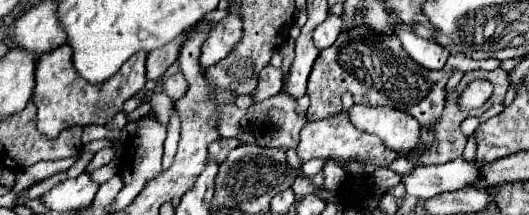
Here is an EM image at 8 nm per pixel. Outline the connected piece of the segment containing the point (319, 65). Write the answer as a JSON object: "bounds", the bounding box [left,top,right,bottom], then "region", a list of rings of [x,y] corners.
{"bounds":[306,26,500,128],"region":[[[356,26],[356,28],[350,28],[346,34],[340,34],[330,48],[324,48],[324,52],[318,54],[316,64],[312,66],[312,72],[308,78],[308,92],[306,92],[310,96],[308,120],[320,120],[326,116],[340,114],[340,108],[342,108],[340,98],[348,90],[354,94],[354,102],[358,104],[370,104],[370,106],[386,104],[386,106],[408,112],[424,128],[432,128],[432,124],[440,120],[440,112],[444,110],[444,102],[446,102],[444,86],[456,70],[466,74],[472,70],[494,70],[498,66],[500,66],[498,60],[476,62],[464,54],[458,54],[458,56],[450,56],[442,70],[432,72],[416,64],[402,50],[402,44],[398,38],[378,36],[370,28]]]}

